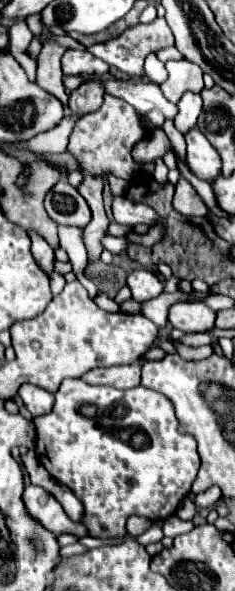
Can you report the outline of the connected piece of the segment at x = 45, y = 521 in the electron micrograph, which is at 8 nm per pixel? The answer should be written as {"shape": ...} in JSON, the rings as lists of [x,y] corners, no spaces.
{"shape":[[[29,484],[23,492],[23,500],[27,504],[29,514],[39,520],[45,528],[49,528],[55,534],[63,534],[63,532],[71,532],[77,536],[87,536],[87,526],[73,522],[65,510],[61,508],[61,504],[41,486]]]}

